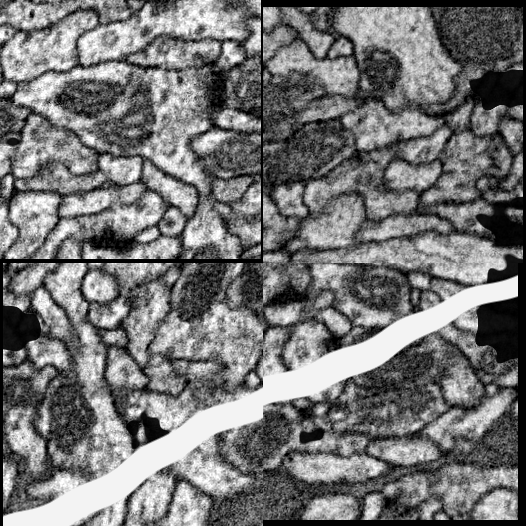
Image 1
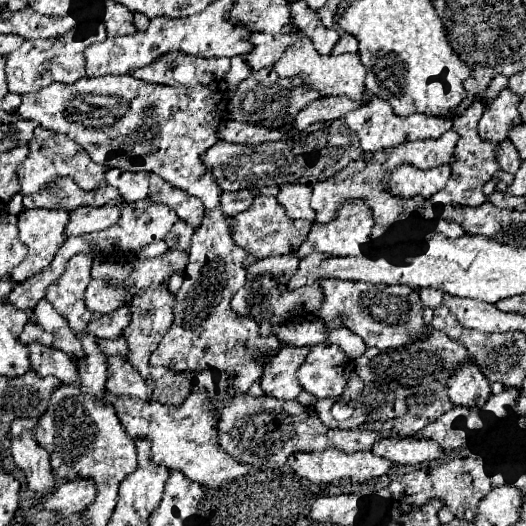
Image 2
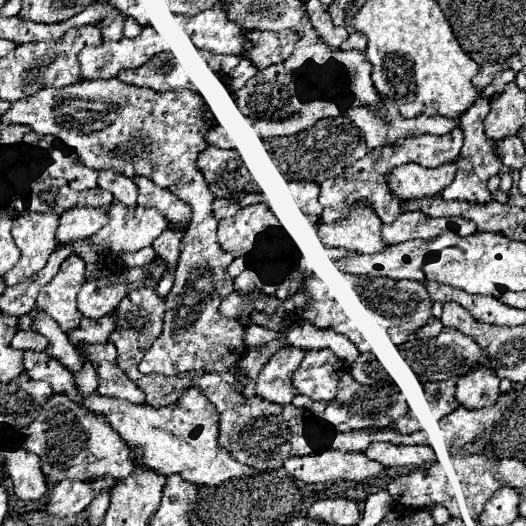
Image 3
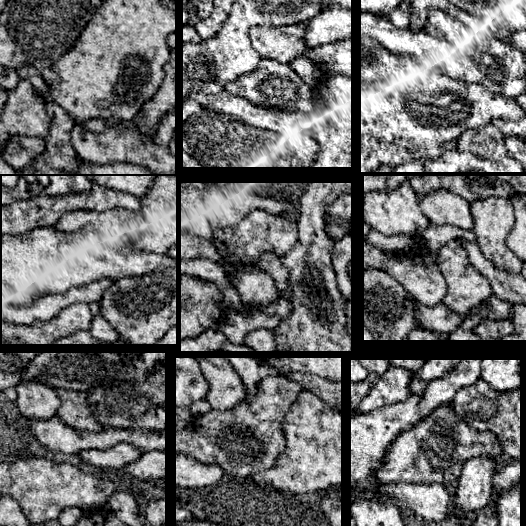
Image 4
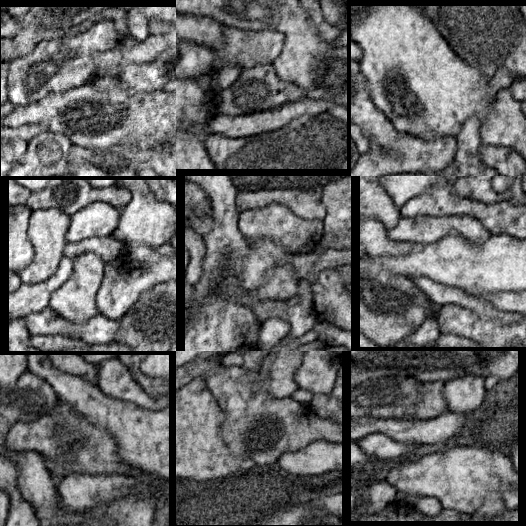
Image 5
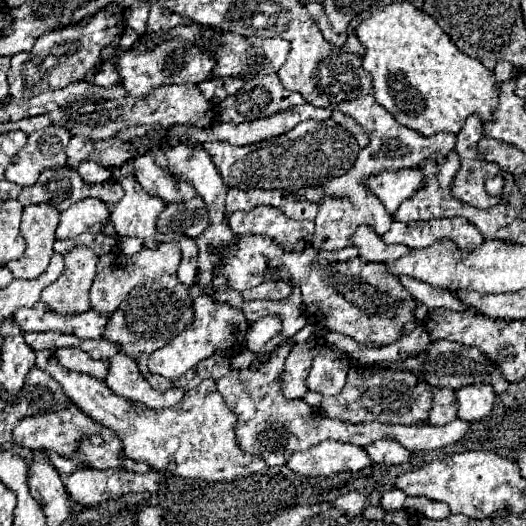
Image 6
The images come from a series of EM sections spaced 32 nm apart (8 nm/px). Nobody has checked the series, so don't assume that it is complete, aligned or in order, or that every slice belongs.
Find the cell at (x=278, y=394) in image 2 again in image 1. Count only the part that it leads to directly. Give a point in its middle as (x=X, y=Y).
(x=265, y=362)

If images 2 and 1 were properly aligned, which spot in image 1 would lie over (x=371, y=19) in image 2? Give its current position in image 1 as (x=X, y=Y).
(x=366, y=22)

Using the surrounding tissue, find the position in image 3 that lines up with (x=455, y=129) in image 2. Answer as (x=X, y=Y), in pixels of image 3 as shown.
(x=461, y=126)

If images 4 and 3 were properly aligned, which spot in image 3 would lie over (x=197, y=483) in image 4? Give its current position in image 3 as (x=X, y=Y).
(x=308, y=476)

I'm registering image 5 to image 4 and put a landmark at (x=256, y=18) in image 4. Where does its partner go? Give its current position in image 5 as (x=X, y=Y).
(x=277, y=22)

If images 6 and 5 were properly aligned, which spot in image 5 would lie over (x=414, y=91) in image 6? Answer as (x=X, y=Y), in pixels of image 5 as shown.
(x=413, y=96)

